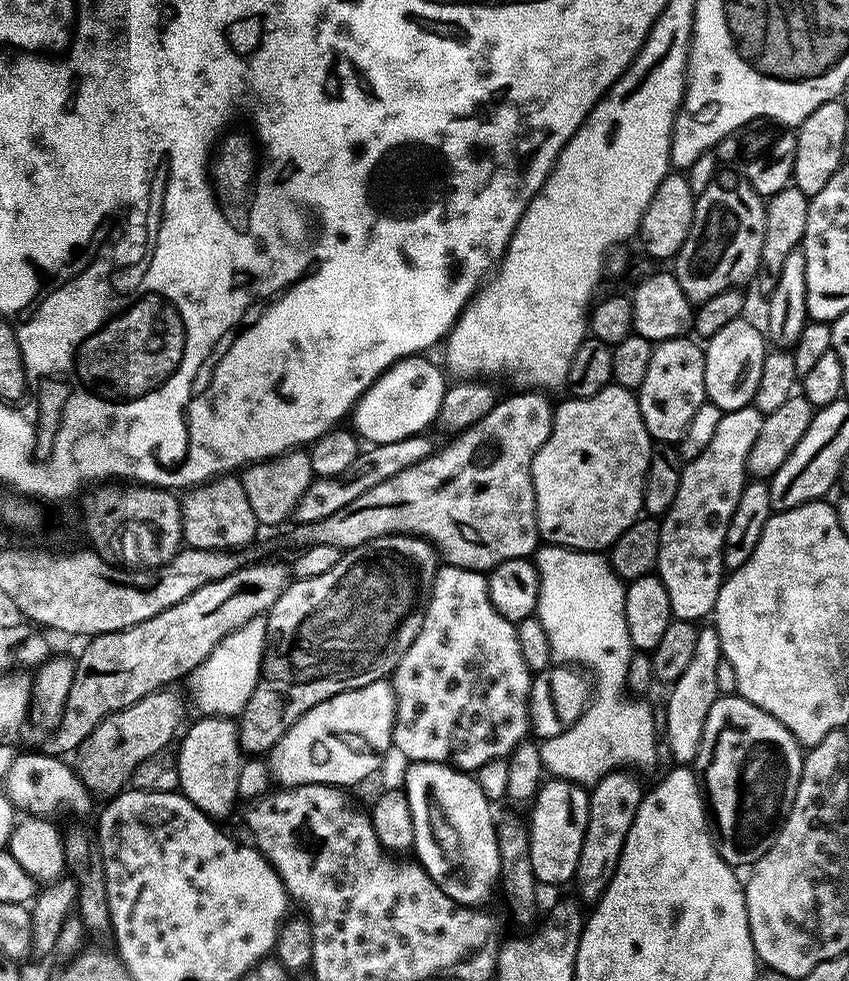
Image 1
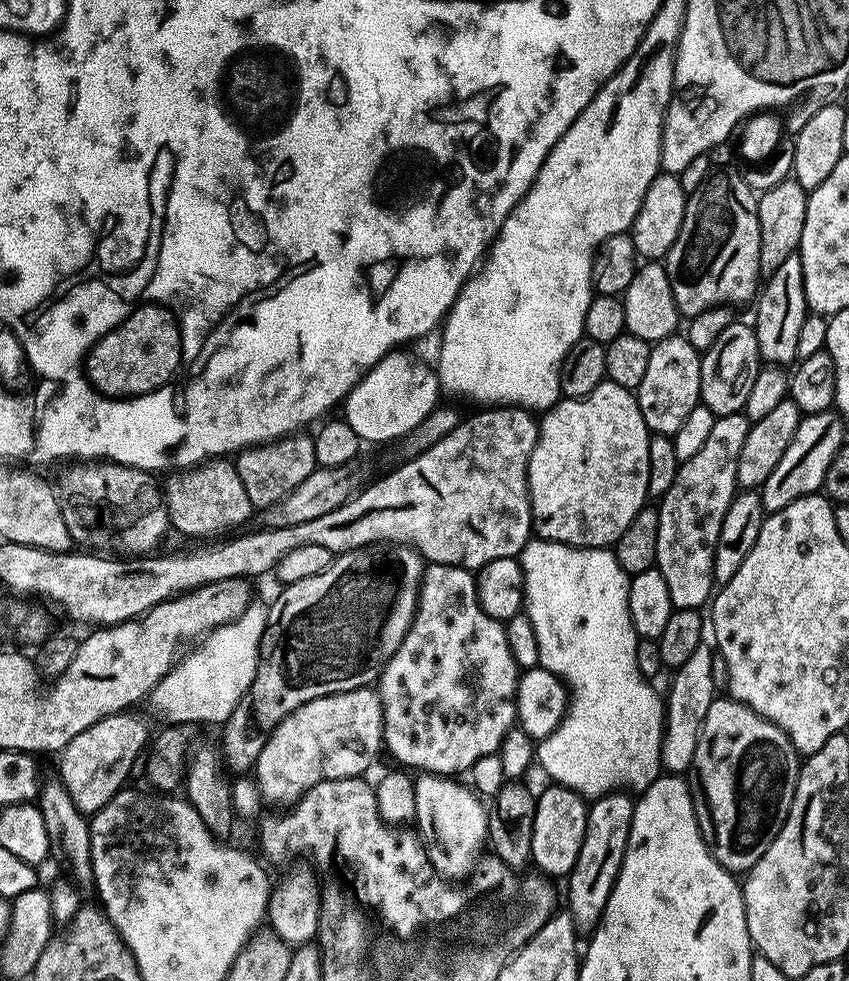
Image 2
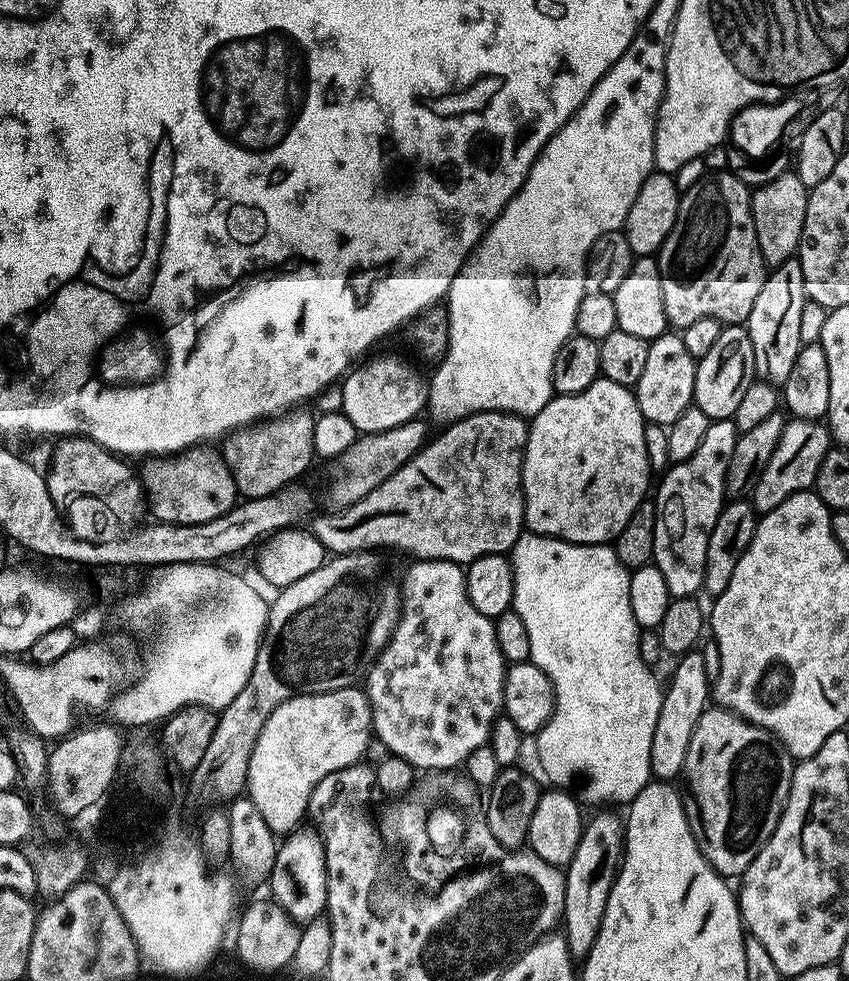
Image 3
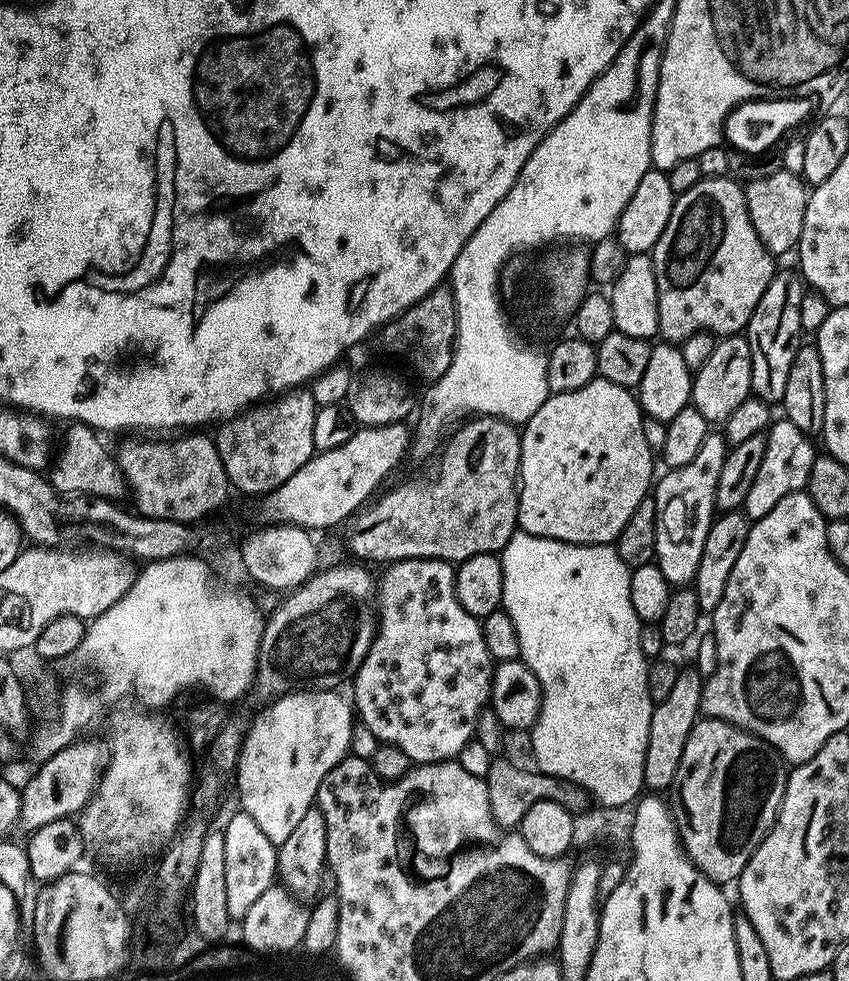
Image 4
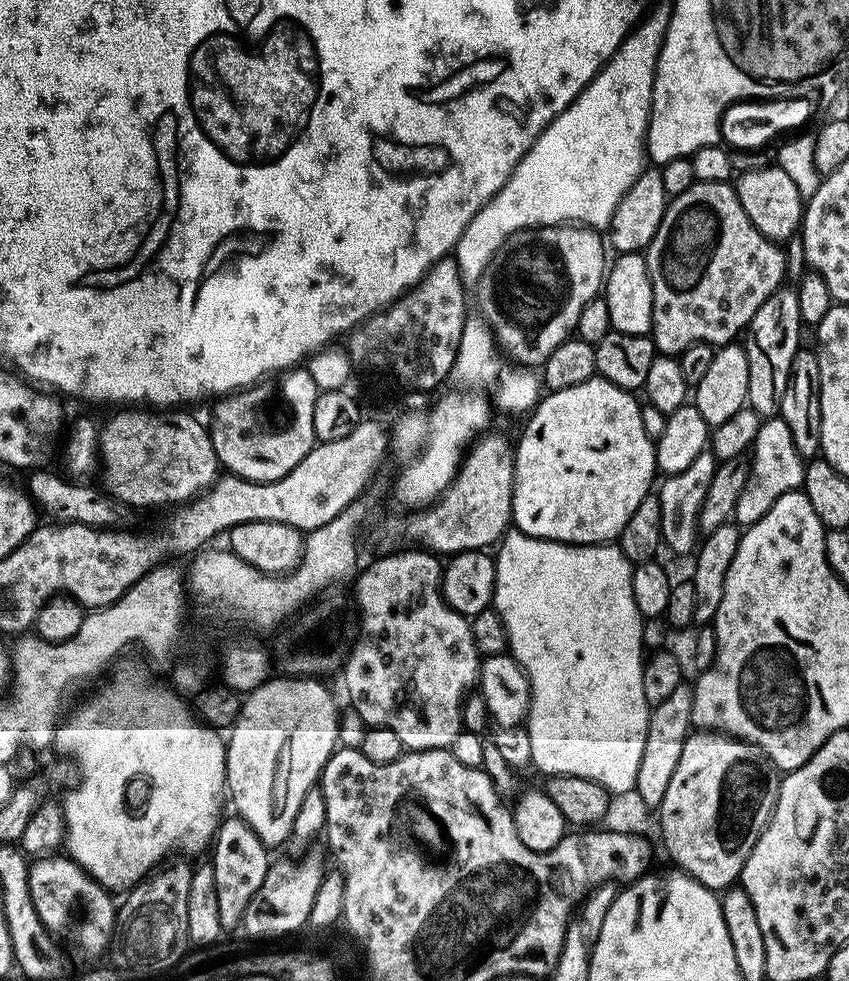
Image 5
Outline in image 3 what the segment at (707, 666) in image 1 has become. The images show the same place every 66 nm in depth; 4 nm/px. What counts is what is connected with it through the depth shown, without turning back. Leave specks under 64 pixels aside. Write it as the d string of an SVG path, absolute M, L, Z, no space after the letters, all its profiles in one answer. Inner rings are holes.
M685 652L677 660L680 661L672 672L672 681L666 684L662 692L664 701L658 710L658 726L654 726L654 742L650 742L652 775L660 782L675 781L675 776L679 777L683 773L694 726L698 726L698 718L702 718L710 704L710 681L703 669L702 652Z

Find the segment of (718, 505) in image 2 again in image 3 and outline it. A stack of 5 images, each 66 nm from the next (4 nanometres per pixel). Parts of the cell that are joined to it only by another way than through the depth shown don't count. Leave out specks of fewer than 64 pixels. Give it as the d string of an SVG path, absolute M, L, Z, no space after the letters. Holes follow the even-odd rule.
M735 419L711 421L698 450L690 458L672 464L661 475L665 476L660 480L660 489L654 492L656 525L652 559L656 568L662 570L662 578L666 578L668 592L674 598L695 597L703 589L706 542L710 542L710 530L714 530L714 522L718 522L718 514L726 503L726 470L730 470L730 458L734 458L737 435Z

